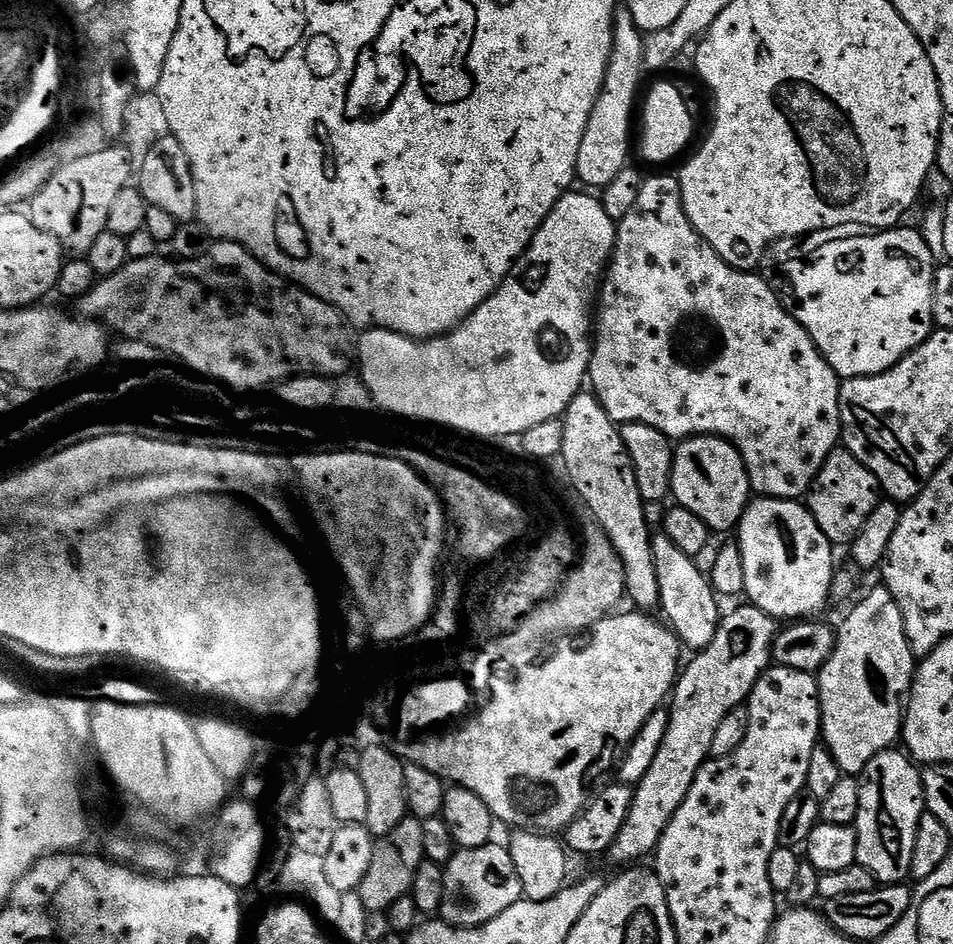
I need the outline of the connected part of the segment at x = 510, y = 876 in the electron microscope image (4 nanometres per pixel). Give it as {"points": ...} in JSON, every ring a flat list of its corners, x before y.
{"points":[[499,842,457,851,444,868,444,897,439,915,455,928,477,928,525,899,524,883,511,851]]}

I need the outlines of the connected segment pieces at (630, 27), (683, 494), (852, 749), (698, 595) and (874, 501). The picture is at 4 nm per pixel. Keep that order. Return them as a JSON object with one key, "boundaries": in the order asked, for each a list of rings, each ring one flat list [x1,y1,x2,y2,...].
{"boundaries":[[[627,10,617,11,616,14,616,31,612,38,612,57,608,63,606,70,606,78,604,85,600,91,600,97,596,100,594,110,590,114,590,122,586,126,586,134,582,138,582,146,578,150,578,162,576,163,576,174,579,183,589,184,584,185,589,189,597,188,603,190,609,184,612,184,617,178,621,170,629,167,628,147,633,147,634,136,632,140,632,111,637,111,638,97,640,92,640,79,646,73,646,36,636,27,636,23,632,21,632,16]],[[694,436,681,444,684,445,675,449,670,477,675,503,701,516,713,530,735,529,754,492,750,468,741,449,733,441,718,436]],[[877,586,852,613,844,620,844,625,839,625,837,647,835,654,831,658,831,662,821,668,818,673,818,683,820,686,821,707,824,710,824,723,822,725,822,740,829,752,838,762,841,773,845,776,863,777,864,771,868,769,868,763,875,758,879,752,889,751,893,747,895,740,899,741,902,736,906,713,906,697,911,690,916,679,916,670,918,667,918,657,912,653,912,647,908,641,908,627,904,621,904,611,900,608,900,603,894,598,894,594,890,594,890,590,883,586]],[[657,535,653,541,653,549,656,560,662,562,663,583,668,592,672,591,673,622,671,621,671,623,674,625,675,631,687,643,689,640,696,650,707,648,710,641,715,639,716,633,720,631,722,623,721,597,717,596,716,591,712,589,711,579,706,575,705,569,703,572,696,565,697,561,693,557,687,556,667,535]],[[847,450,831,452,822,470,812,483,812,490,806,503,812,509,818,526,833,545,851,545,863,531,867,520,874,514,882,499,882,489,876,475,854,454]]]}

